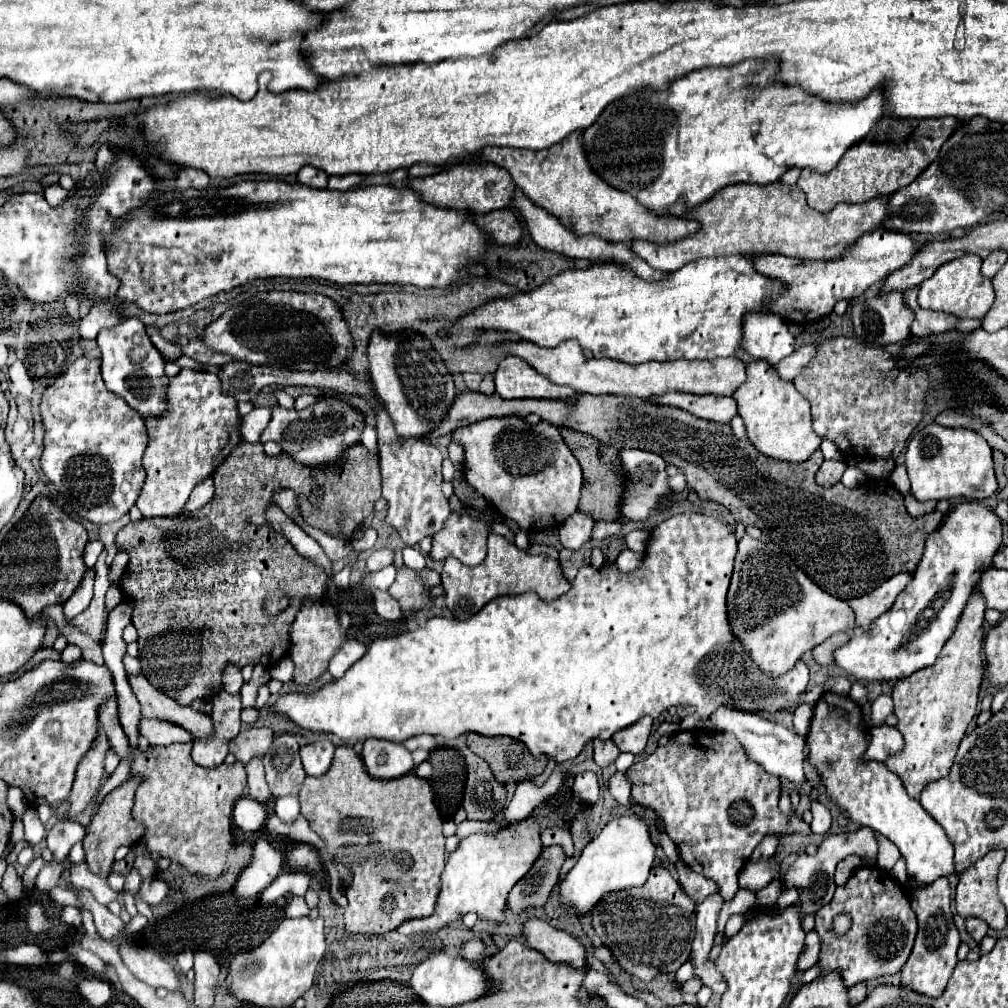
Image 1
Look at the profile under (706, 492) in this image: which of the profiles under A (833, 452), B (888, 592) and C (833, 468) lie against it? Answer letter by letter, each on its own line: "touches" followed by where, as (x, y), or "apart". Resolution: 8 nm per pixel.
A: touches (821, 453)
B: touches (880, 584)
C: touches (821, 485)

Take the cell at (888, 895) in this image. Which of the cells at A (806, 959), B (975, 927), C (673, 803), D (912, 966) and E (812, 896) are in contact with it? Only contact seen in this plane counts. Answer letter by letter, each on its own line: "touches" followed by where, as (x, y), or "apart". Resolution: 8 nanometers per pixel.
A: touches (820, 944)
B: apart
C: apart
D: touches (917, 928)
E: touches (828, 902)

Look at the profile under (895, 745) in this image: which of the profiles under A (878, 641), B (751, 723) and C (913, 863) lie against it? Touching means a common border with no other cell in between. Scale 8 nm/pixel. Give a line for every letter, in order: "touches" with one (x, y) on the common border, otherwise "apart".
A: apart
B: apart
C: touches (865, 751)

